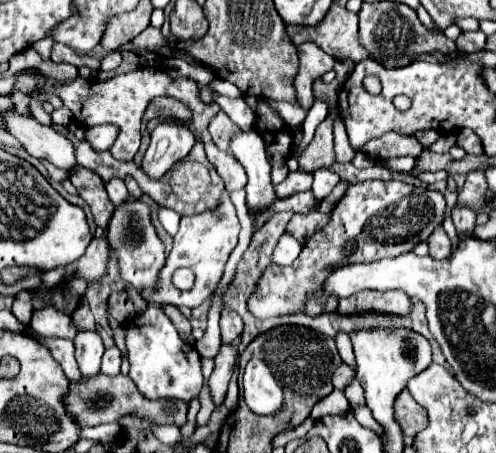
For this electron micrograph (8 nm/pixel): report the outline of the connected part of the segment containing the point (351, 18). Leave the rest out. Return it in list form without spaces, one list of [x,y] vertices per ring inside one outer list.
[[[332,3],[328,15],[318,25],[286,25],[286,33],[294,45],[312,41],[338,61],[350,59],[358,63],[368,57],[366,49],[358,41],[358,15],[338,3]]]

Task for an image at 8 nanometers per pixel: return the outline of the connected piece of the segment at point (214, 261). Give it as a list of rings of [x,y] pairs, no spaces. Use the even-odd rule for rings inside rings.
[[[224,191],[222,201],[218,205],[216,211],[206,211],[206,213],[196,213],[190,217],[182,217],[180,221],[180,231],[174,237],[174,247],[166,257],[166,263],[160,271],[158,283],[154,285],[154,289],[142,289],[140,295],[146,301],[152,301],[156,305],[174,305],[174,307],[198,307],[204,299],[208,299],[218,281],[222,279],[224,273],[224,265],[232,253],[232,249],[238,245],[238,233],[240,233],[240,221],[236,217],[236,209],[228,197],[228,193]],[[178,267],[188,267],[196,273],[196,283],[190,291],[178,291],[172,285],[172,273]]]

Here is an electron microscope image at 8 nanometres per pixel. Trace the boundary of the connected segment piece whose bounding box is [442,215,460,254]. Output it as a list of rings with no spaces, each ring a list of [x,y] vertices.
[[[447,215],[442,223],[444,230],[452,241],[452,250],[451,254],[457,249],[460,239],[457,236],[457,230],[453,224],[453,221],[449,215]]]

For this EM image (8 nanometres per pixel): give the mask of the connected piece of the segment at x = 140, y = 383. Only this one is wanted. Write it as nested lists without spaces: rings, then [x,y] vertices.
[[[150,305],[142,317],[136,317],[126,325],[126,349],[130,359],[130,377],[136,383],[138,391],[148,399],[180,399],[190,403],[198,397],[204,377],[198,351],[184,343],[164,315],[162,307]]]

